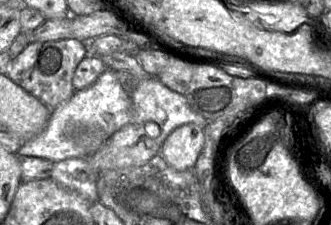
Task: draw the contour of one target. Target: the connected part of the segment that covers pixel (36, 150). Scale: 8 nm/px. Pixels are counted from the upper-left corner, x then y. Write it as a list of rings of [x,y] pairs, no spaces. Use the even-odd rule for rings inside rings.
[[[106,69],[90,86],[77,90],[66,102],[52,109],[45,129],[26,140],[17,151],[19,157],[38,157],[52,162],[69,158],[87,158],[98,151],[118,130],[128,124],[154,122],[159,125],[157,142],[163,142],[176,128],[196,124],[205,128],[208,120],[193,111],[185,95],[172,91],[157,77],[140,80],[132,94],[126,93],[116,73]]]

